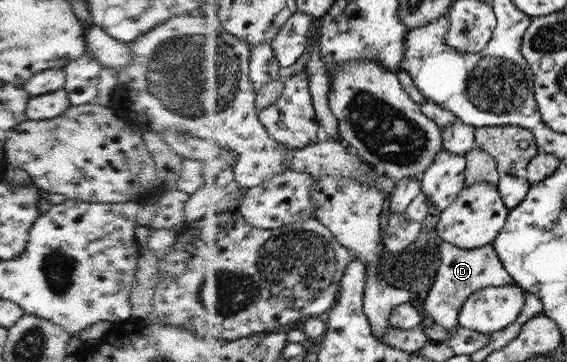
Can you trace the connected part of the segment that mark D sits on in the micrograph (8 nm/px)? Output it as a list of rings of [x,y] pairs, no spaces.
[[[445,242],[439,246],[437,255],[442,259],[438,282],[433,286],[433,290],[422,307],[433,324],[442,325],[445,329],[456,328],[461,324],[462,307],[465,306],[465,299],[469,299],[473,292],[486,287],[503,287],[515,282],[498,259],[492,243],[470,250]]]

